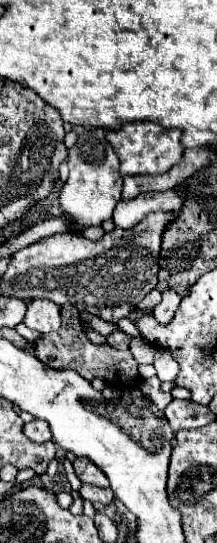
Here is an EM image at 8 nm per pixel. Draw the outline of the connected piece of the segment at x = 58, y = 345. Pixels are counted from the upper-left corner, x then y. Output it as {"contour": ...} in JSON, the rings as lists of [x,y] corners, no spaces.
{"contour":[[[70,305],[62,307],[62,329],[56,331],[56,333],[42,335],[32,345],[34,345],[34,355],[44,365],[48,365],[50,369],[60,369],[60,371],[62,369],[74,369],[84,379],[88,379],[88,381],[102,379],[114,389],[132,389],[140,381],[138,363],[134,361],[130,349],[118,351],[118,349],[114,349],[110,345],[94,345],[94,343],[90,343],[88,337],[84,335],[84,331],[82,331],[82,327],[80,327],[78,309],[70,307]]]}

